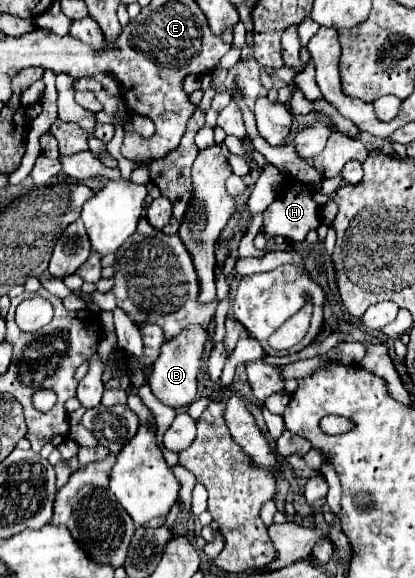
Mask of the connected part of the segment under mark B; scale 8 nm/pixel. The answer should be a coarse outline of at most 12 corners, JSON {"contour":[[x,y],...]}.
{"contour":[[189,325],[163,343],[149,387],[173,409],[195,401],[209,333]]}

